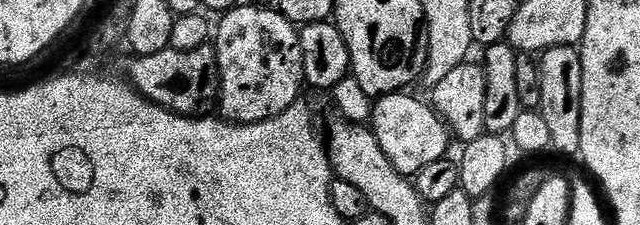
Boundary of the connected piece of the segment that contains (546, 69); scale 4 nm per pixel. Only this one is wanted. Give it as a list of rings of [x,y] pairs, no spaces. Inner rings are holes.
[[[560,46],[544,51],[539,58],[541,72],[541,115],[551,131],[551,147],[561,154],[580,155],[581,97],[583,96],[583,68],[581,51],[576,46]]]

